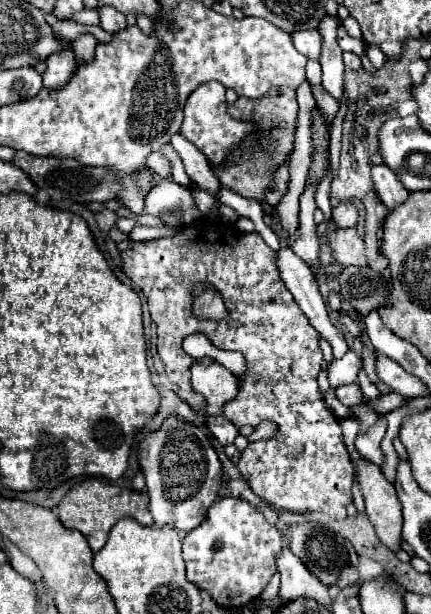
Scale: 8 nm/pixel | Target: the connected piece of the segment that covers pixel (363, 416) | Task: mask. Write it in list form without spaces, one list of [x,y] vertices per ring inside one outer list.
[[[360,402],[360,404],[352,406],[352,410],[354,410],[354,414],[360,418],[360,422],[362,422],[364,426],[372,426],[372,424],[376,422],[378,412],[374,412],[370,406],[366,406],[366,402]]]

